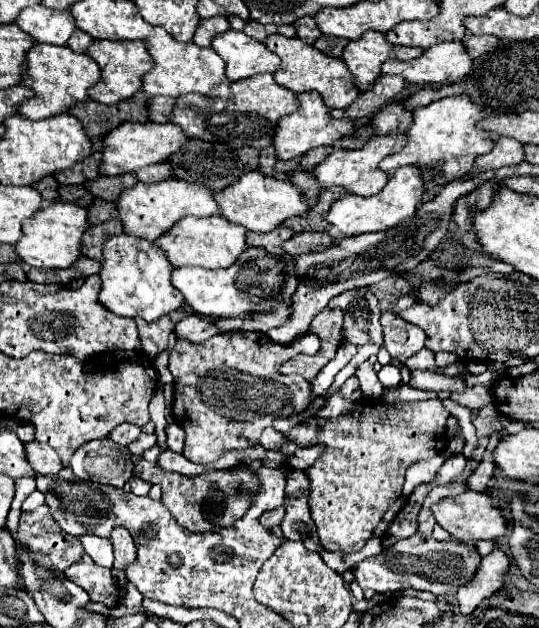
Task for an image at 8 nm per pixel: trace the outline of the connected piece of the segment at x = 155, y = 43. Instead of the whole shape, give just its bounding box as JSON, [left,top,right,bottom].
[142,26,230,98]

